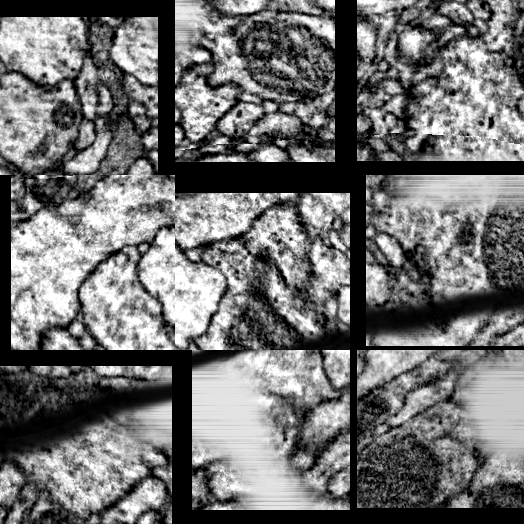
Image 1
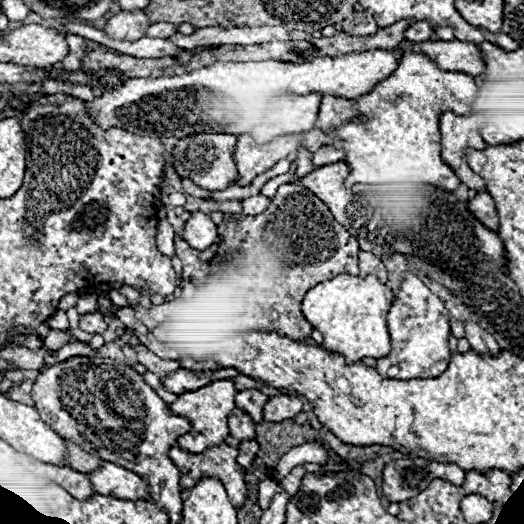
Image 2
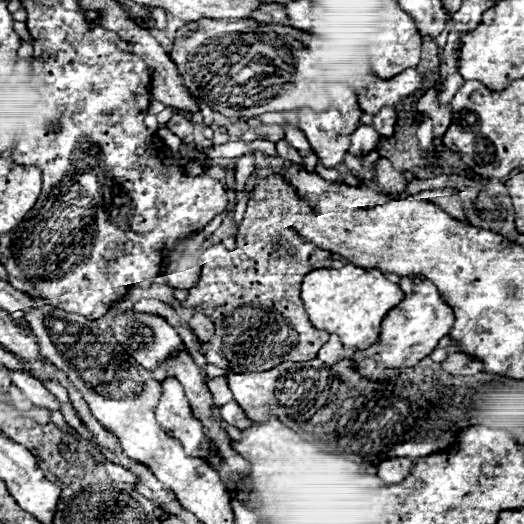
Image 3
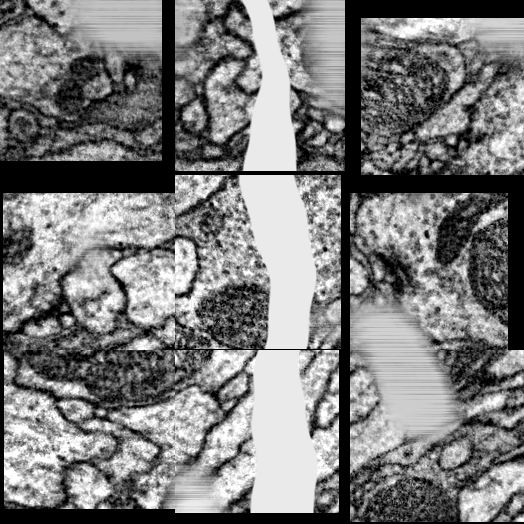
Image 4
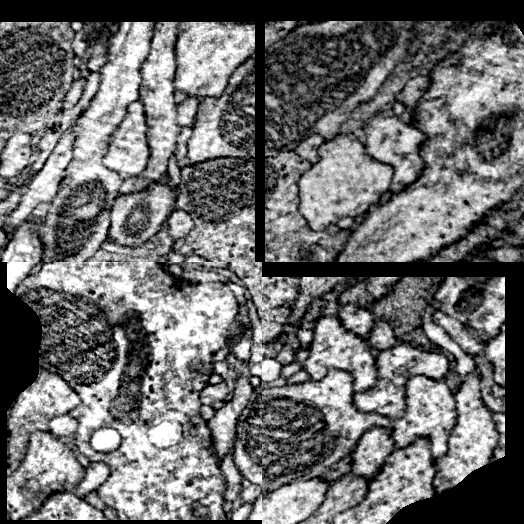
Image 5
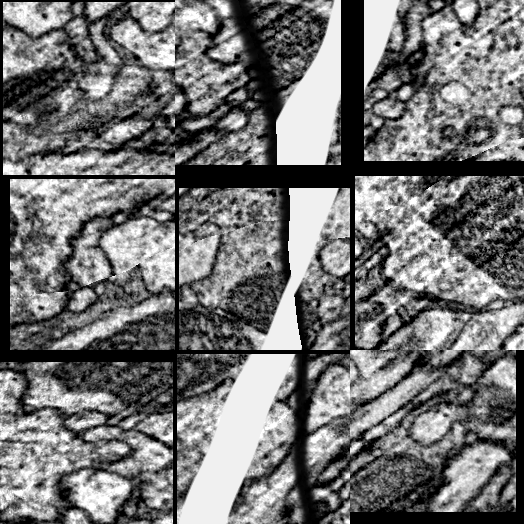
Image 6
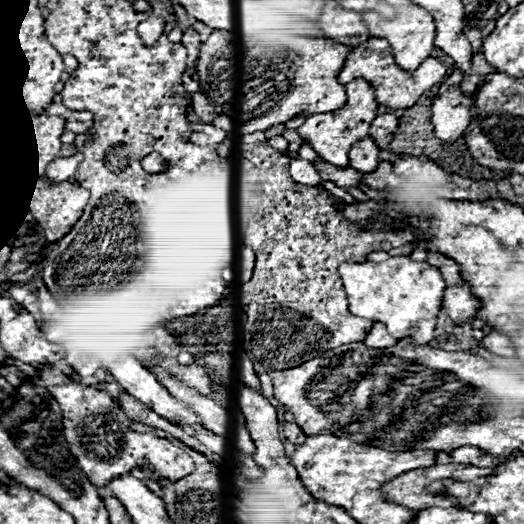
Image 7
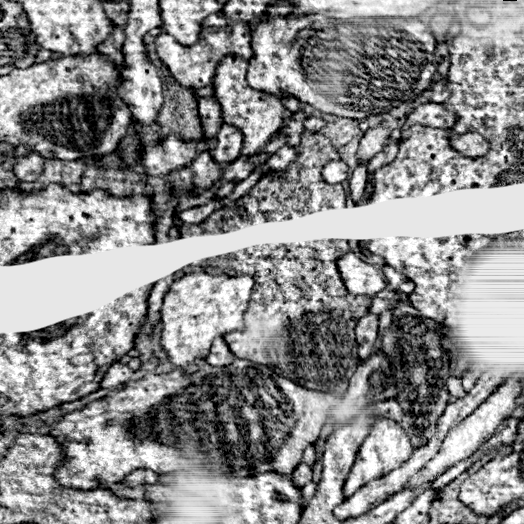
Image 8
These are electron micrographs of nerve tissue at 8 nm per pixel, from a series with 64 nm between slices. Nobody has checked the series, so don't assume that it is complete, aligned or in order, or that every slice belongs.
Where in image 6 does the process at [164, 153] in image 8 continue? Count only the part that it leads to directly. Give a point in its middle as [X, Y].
[121, 131]

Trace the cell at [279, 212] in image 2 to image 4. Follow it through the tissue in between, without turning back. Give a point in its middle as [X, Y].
[244, 238]

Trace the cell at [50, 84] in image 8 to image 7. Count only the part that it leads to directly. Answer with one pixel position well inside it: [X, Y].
[523, 125]

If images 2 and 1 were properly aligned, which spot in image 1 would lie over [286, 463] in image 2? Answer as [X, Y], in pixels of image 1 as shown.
[103, 137]

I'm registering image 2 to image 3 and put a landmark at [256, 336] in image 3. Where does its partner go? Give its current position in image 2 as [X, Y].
[300, 230]

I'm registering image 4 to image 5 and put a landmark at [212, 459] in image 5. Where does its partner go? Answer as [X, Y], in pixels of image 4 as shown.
[484, 97]

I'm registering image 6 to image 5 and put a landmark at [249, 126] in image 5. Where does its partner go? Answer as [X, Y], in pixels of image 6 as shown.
[221, 345]

